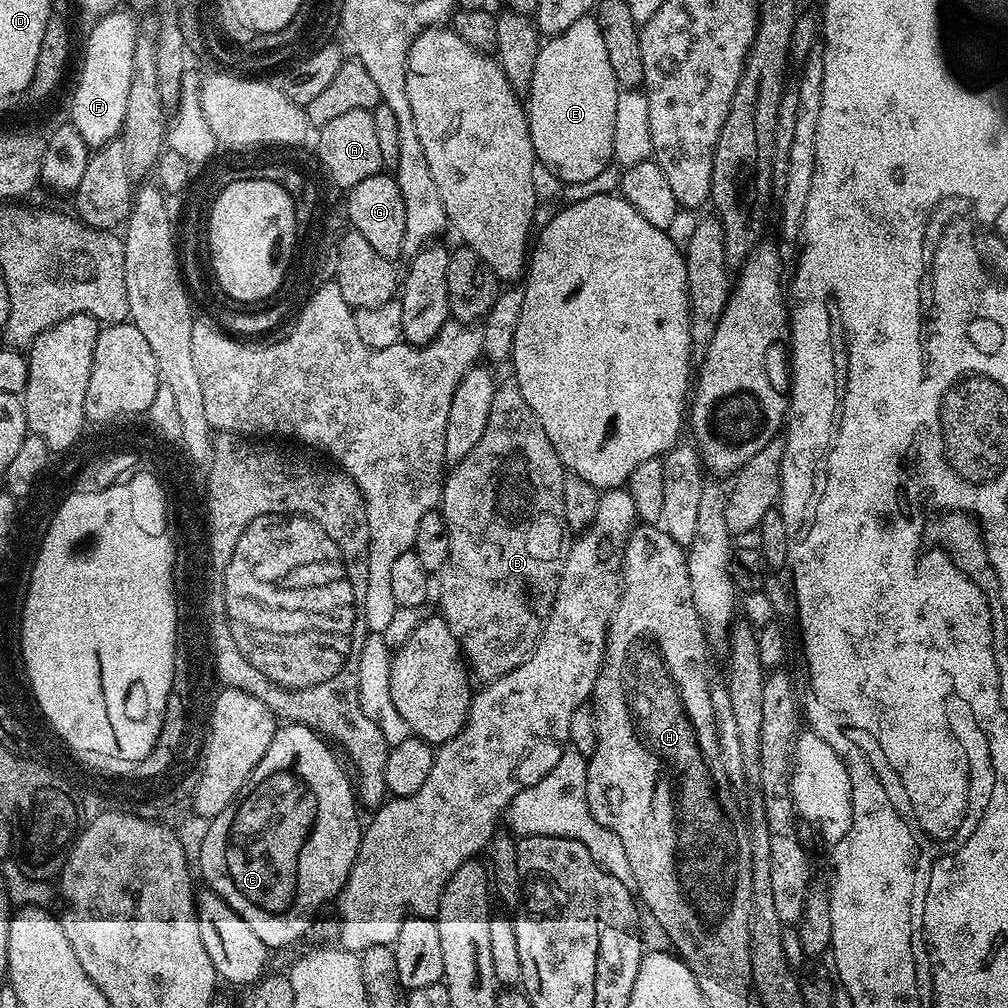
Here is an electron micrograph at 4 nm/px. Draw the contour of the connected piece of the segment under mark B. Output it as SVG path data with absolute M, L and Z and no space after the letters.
M515 379L497 383L494 402L490 402L490 418L486 426L486 434L478 441L478 446L466 454L457 464L451 465L450 474L445 475L444 486L440 493L439 511L442 513L446 526L450 530L450 558L446 566L438 574L440 580L440 608L439 611L444 621L450 626L450 634L460 643L460 651L471 671L481 676L481 681L487 682L497 680L499 676L510 674L536 649L538 638L542 634L544 624L548 621L550 610L554 606L554 598L558 594L558 582L560 571L564 569L564 558L566 555L566 540L564 544L564 511L562 510L562 486L566 469L558 458L554 446L550 446L550 438L546 438L546 430L542 430L542 422L534 418L534 410L530 410L526 398L522 398L522 390L518 390Z

